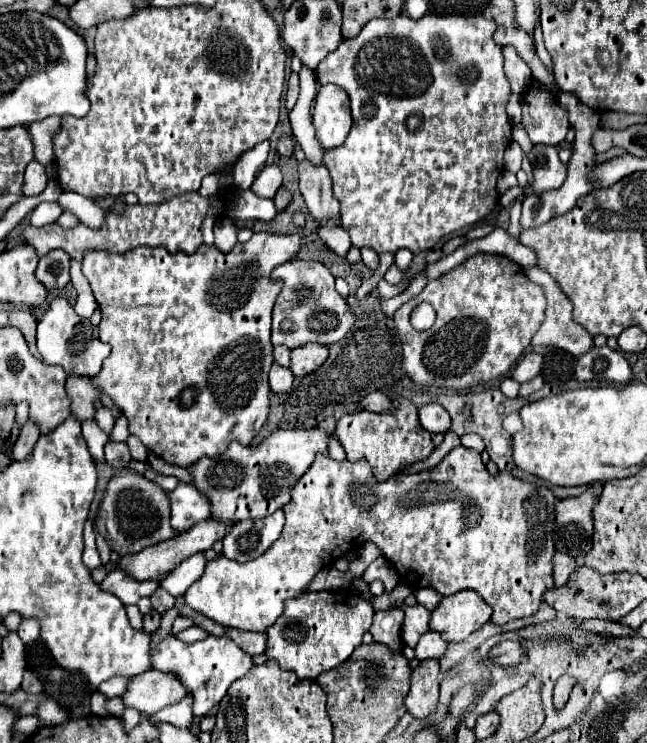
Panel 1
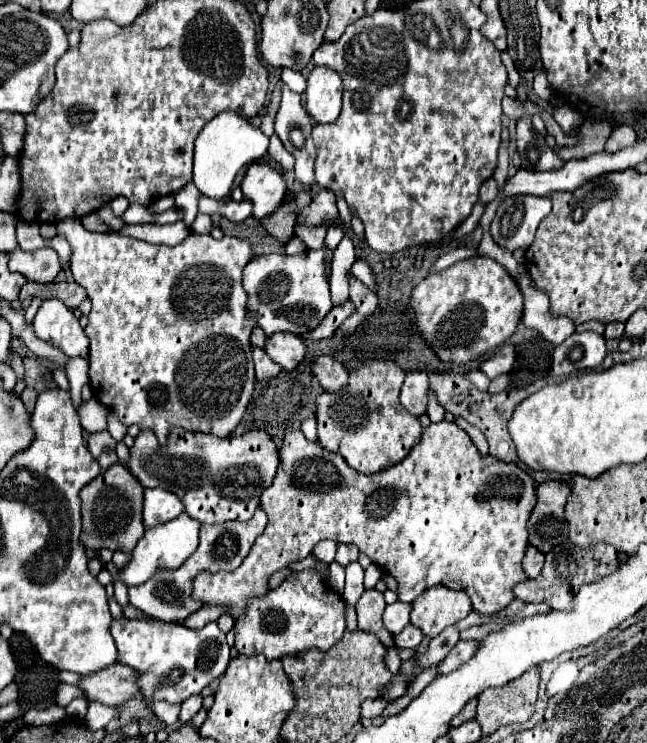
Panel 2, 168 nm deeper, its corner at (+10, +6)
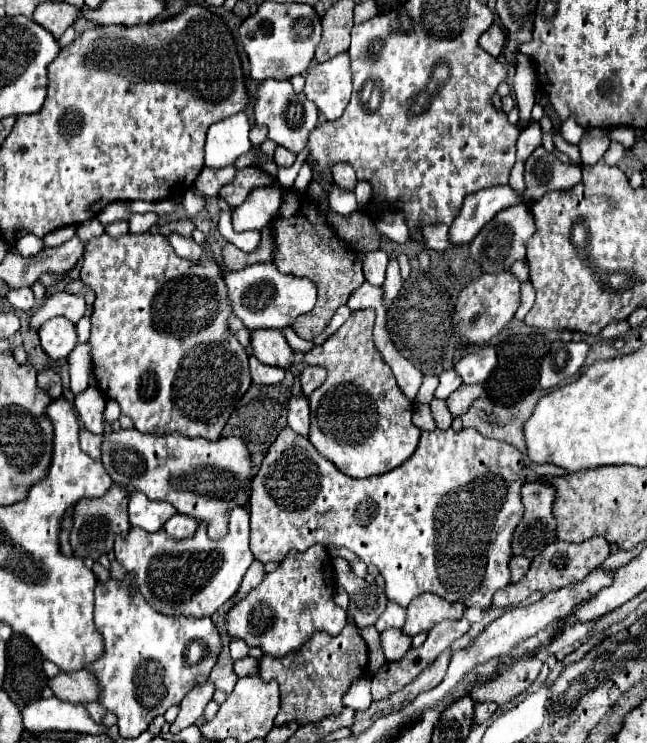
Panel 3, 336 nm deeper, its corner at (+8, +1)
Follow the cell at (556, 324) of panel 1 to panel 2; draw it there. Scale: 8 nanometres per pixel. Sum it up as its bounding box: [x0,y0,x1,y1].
[517,271,575,345]

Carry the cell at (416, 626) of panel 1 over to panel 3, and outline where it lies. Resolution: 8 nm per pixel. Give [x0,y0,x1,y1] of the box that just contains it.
[375,602,405,632]

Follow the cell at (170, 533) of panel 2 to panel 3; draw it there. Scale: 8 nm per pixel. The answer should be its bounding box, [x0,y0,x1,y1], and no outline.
[165,514,199,538]

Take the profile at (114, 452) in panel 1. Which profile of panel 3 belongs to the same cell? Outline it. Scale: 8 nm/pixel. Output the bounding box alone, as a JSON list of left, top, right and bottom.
[79,428,101,458]

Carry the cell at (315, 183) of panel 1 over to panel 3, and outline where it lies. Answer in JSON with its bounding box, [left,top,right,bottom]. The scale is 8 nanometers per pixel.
[251,80,319,152]

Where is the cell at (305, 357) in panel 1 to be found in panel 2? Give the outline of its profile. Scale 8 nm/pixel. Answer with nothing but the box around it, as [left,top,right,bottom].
[265,333,307,371]

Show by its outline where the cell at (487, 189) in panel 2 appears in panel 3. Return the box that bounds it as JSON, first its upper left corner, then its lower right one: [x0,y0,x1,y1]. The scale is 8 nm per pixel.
[449,186,519,244]

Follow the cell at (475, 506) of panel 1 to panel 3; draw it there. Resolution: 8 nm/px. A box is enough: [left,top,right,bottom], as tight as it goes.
[249,426,525,608]

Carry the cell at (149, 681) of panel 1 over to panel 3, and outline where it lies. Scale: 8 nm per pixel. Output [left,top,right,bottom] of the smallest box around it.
[47,670,99,704]

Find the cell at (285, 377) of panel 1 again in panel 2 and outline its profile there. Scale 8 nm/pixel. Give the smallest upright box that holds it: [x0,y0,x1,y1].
[253,349,281,381]

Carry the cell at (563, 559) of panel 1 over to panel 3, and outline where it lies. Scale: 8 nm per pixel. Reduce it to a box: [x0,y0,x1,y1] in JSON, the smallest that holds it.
[511,556,529,582]

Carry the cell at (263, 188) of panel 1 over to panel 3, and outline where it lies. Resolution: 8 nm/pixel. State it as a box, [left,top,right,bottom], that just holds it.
[233,188,283,230]

